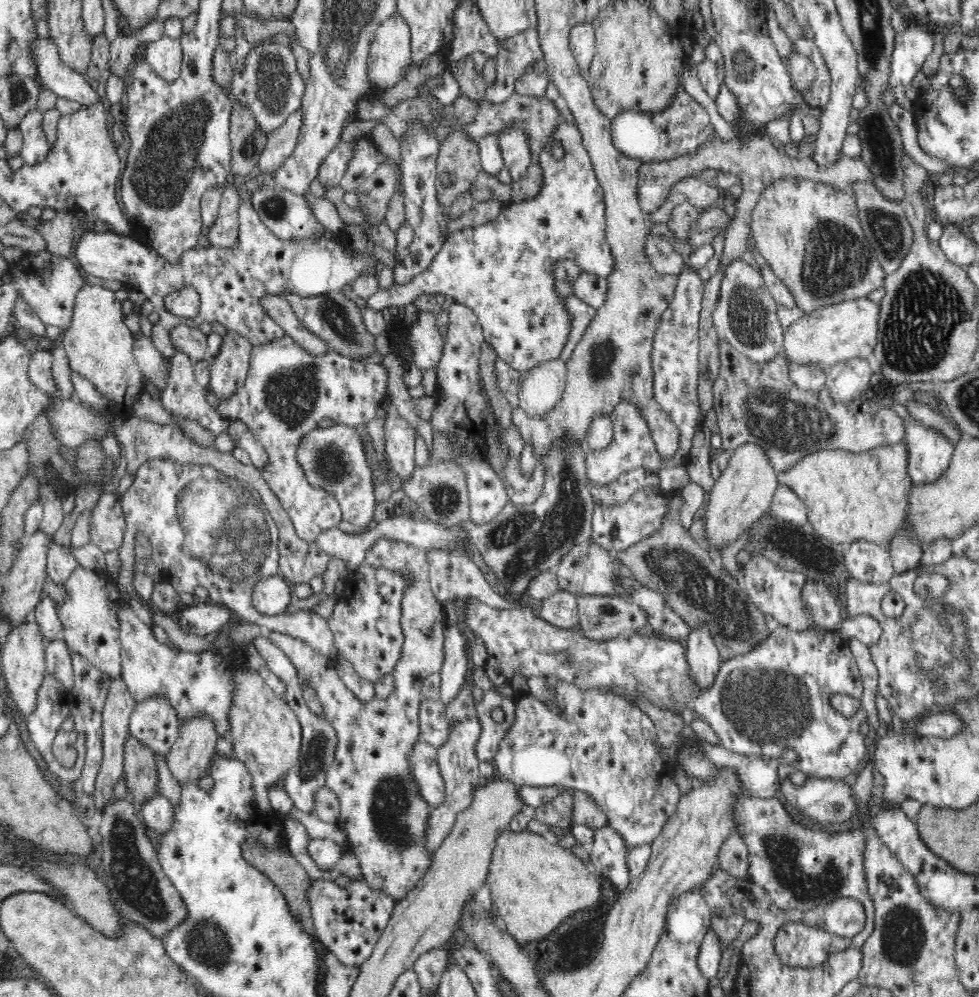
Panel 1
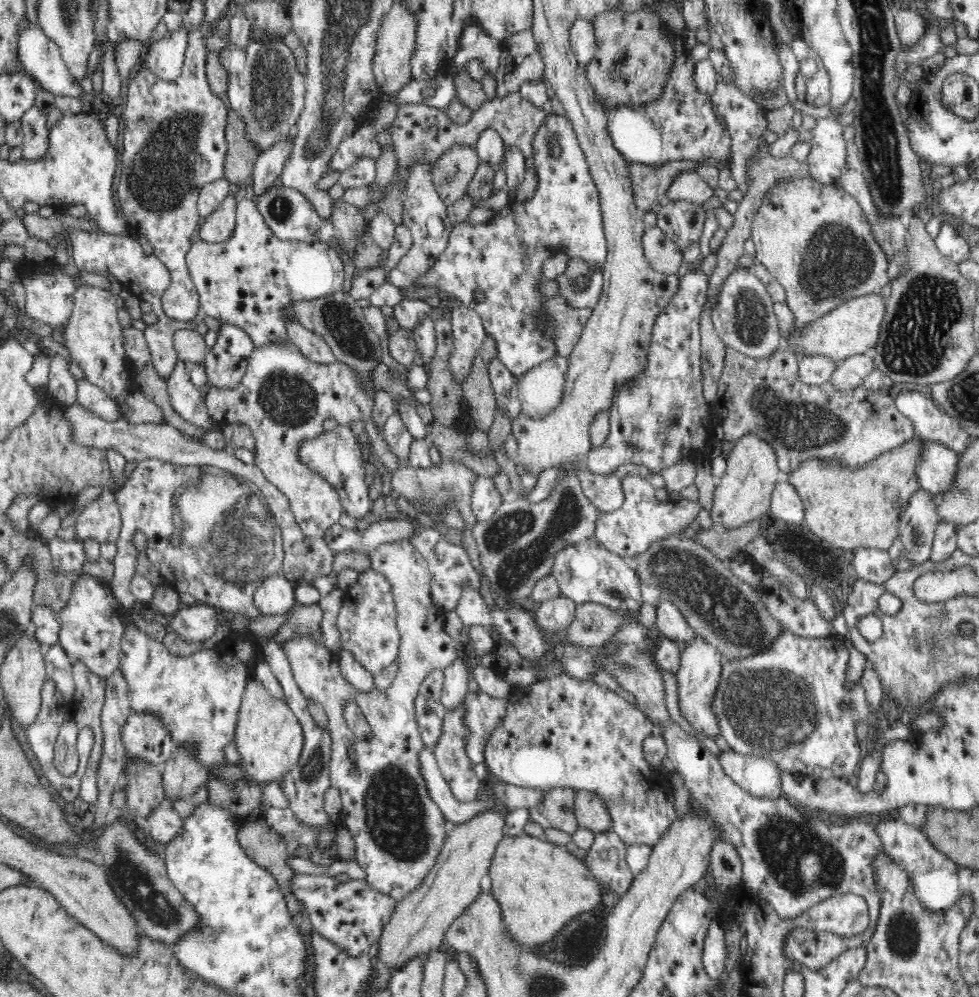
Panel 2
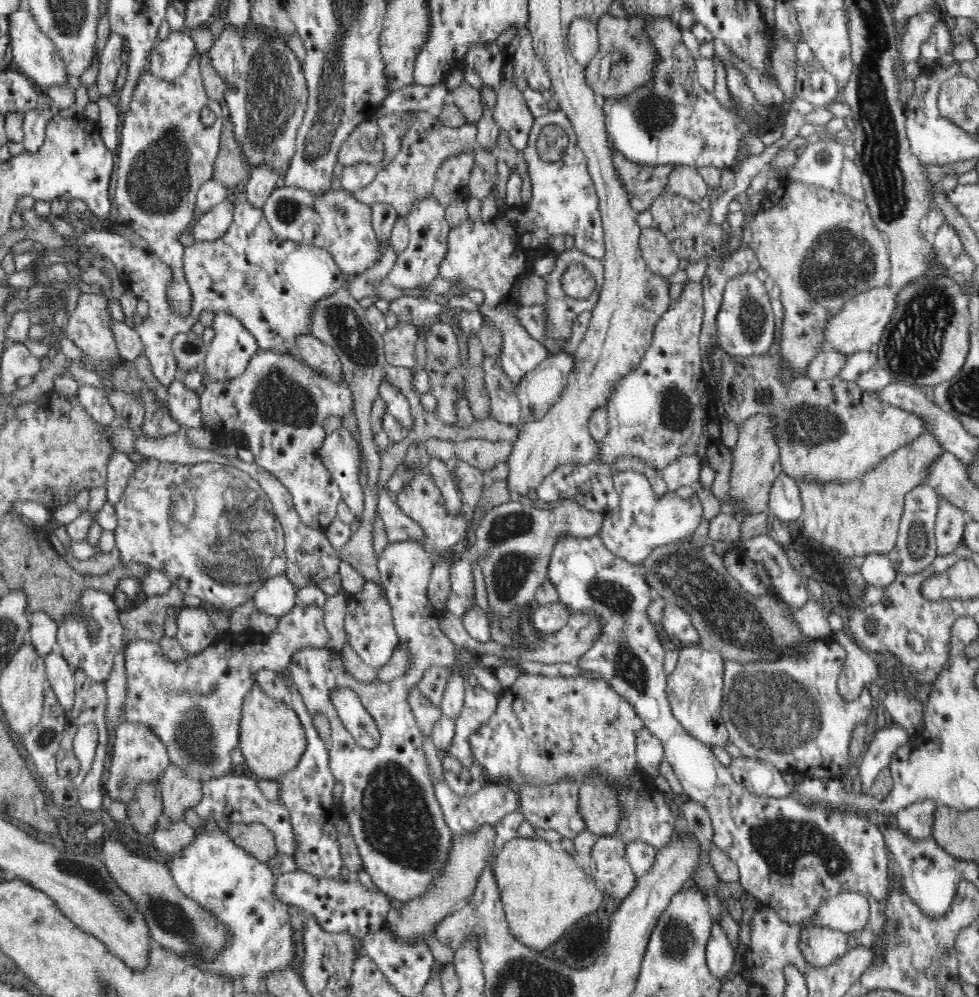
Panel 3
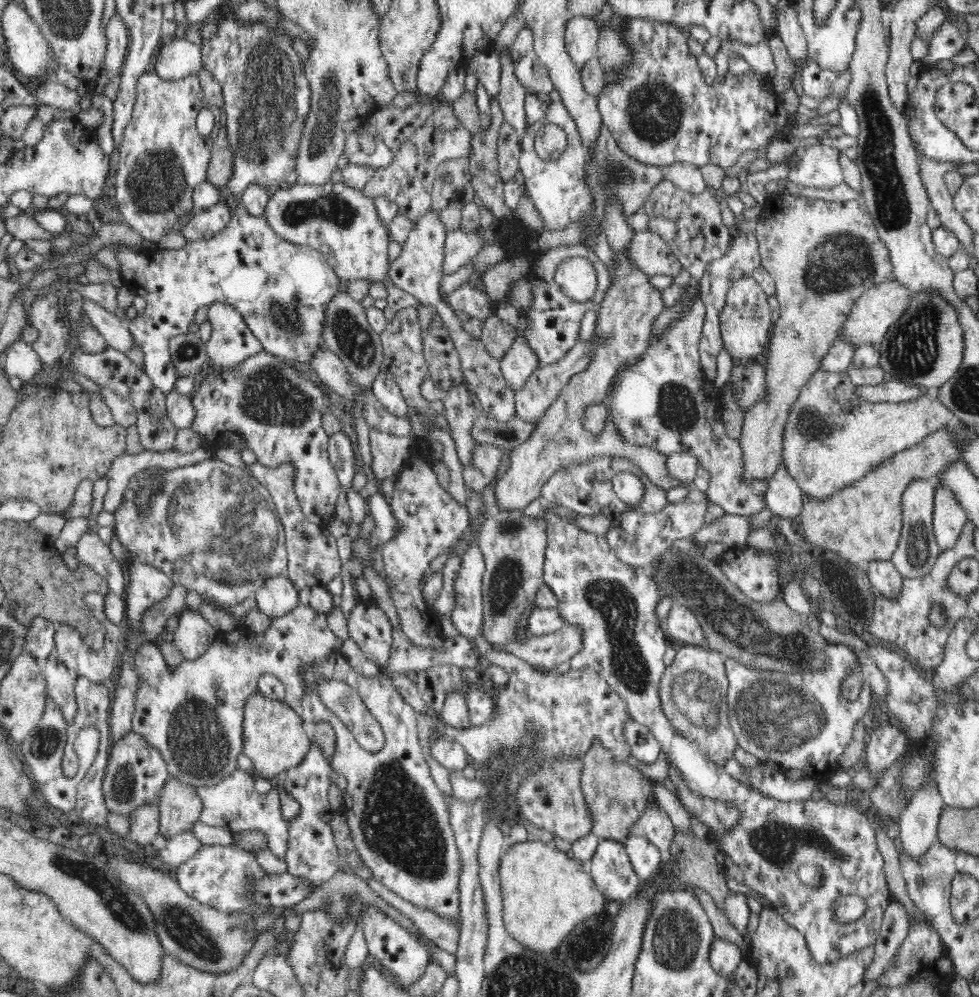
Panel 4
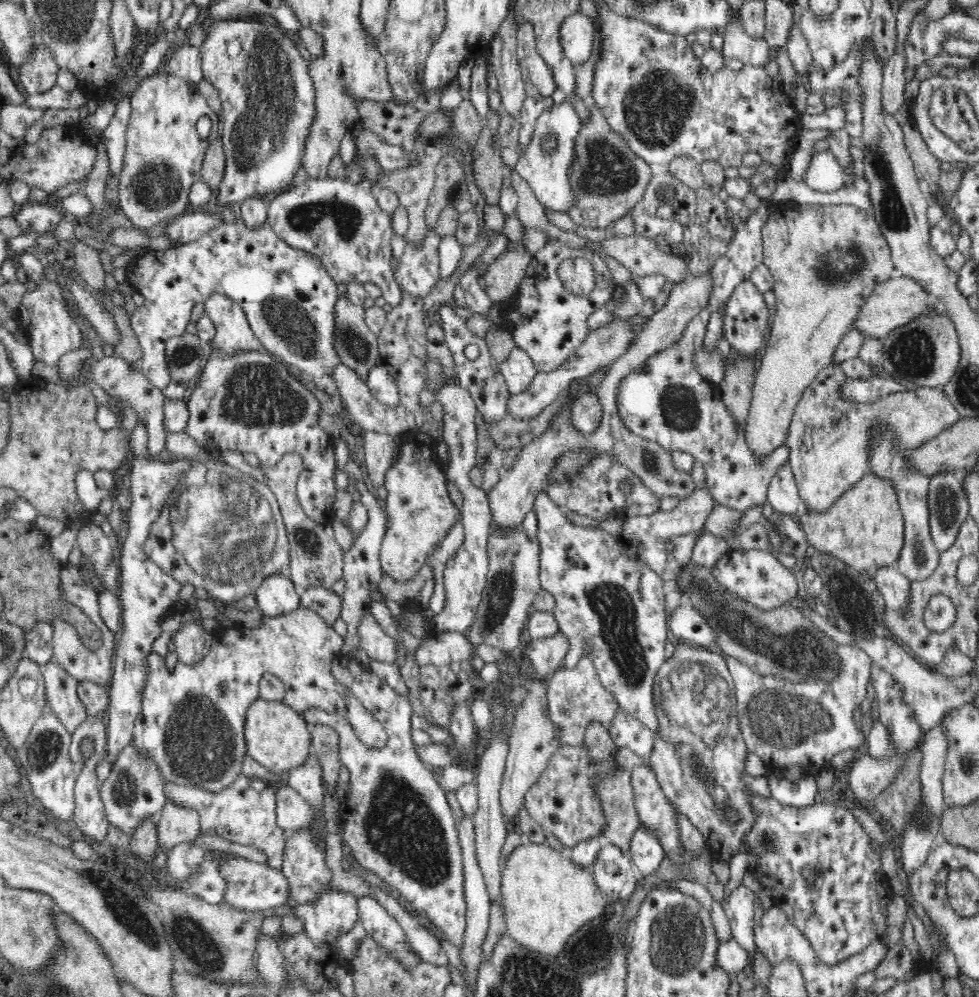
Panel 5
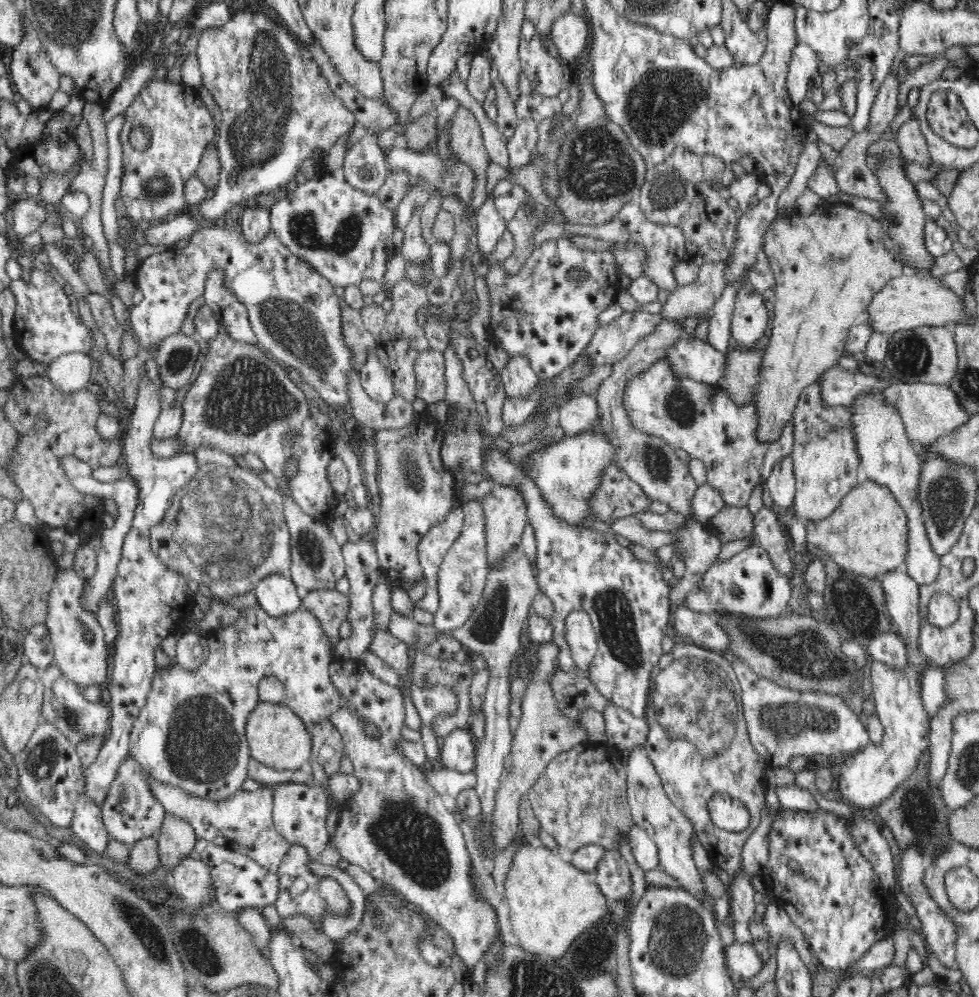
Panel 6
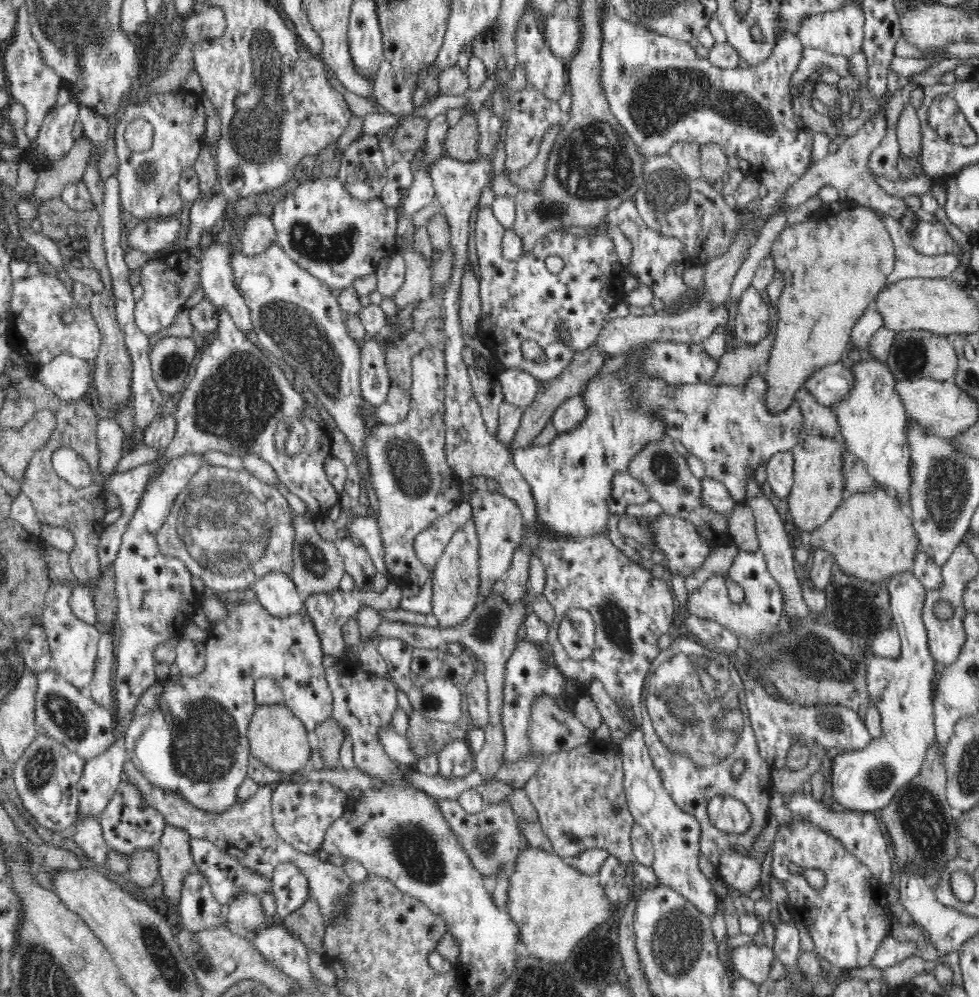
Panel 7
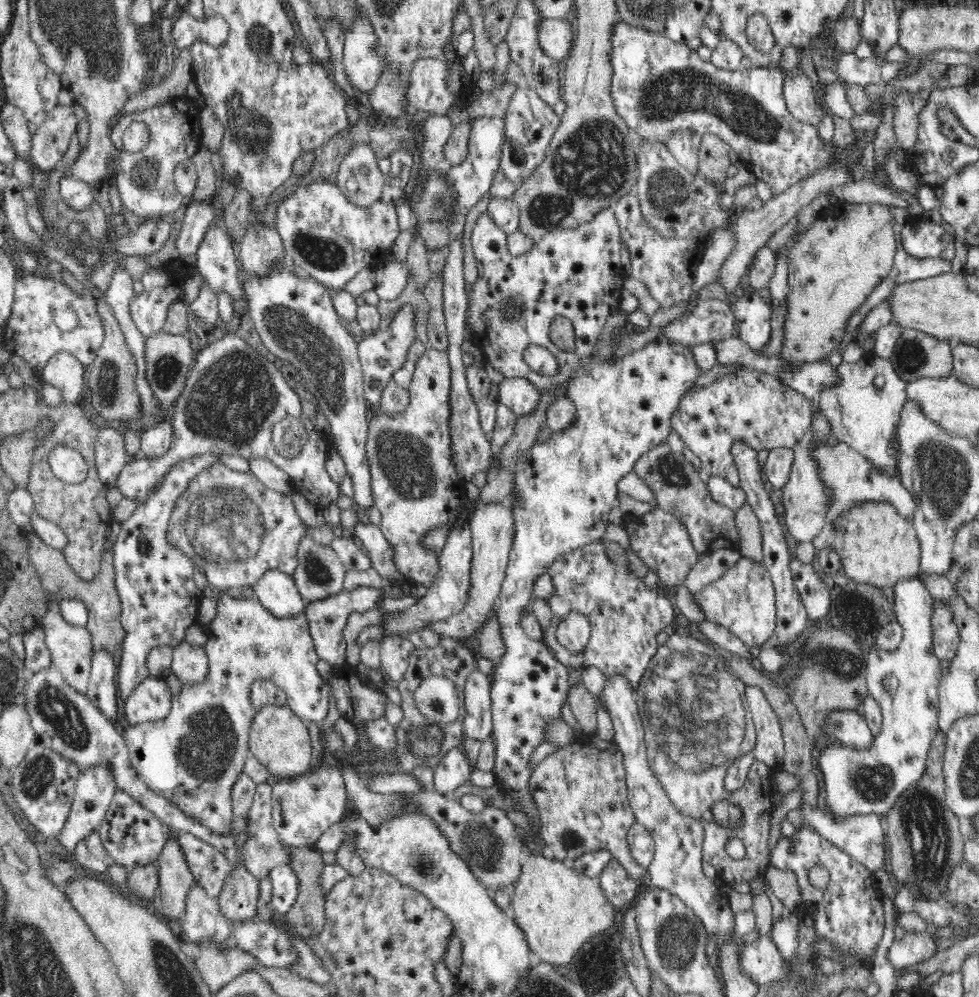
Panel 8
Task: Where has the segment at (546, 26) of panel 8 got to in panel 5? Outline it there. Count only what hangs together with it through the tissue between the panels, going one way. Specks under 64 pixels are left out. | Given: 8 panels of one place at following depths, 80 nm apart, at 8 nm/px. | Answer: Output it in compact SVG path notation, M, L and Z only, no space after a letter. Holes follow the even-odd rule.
M583 13L572 14L562 20L558 28L559 44L570 62L583 65L596 51L596 23Z

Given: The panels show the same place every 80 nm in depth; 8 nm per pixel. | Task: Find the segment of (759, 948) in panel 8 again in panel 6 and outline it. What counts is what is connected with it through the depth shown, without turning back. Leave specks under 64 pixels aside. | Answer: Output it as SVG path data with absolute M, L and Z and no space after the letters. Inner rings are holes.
M734 942L724 947L723 955L726 958L725 965L730 970L730 973L738 972L738 977L752 978L764 966L762 958L754 952L754 947L751 944Z

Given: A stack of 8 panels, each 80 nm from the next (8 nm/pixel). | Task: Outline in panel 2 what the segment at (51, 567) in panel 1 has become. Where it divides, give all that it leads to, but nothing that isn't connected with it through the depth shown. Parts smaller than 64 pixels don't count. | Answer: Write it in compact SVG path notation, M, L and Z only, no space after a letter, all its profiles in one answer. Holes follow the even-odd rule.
M56 536L46 543L51 554L51 563L56 567L56 573L81 571L85 560L82 541L76 538L64 541Z

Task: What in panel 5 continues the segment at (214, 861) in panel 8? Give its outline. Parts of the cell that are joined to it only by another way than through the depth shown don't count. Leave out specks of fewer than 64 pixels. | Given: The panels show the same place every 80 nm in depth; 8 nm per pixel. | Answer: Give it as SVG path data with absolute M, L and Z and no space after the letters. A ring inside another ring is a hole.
M206 851L217 858L217 868L219 876L222 876L225 882L222 900L229 908L234 910L246 910L254 912L267 913L275 911L279 906L288 902L290 898L290 887L288 879L282 871L270 868L268 865L262 865L253 861L248 861L240 856L234 856L229 853L218 851Z

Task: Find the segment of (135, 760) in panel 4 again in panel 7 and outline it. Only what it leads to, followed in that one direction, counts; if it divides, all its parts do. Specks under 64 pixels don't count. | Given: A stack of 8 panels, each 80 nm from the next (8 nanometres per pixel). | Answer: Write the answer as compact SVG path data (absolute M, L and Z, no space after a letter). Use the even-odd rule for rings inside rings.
M124 780L116 788L110 804L106 806L106 810L102 812L102 816L98 820L108 849L127 855L129 861L130 857L134 857L137 853L147 851L157 853L166 825L166 821L163 821L163 818L154 809L151 809L147 802L144 802L140 793L128 783L124 783Z

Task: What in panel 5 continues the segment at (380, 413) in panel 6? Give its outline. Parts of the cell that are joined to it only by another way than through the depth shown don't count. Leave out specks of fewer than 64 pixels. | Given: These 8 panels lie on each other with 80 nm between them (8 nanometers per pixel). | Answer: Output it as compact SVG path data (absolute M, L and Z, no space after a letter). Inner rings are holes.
M338 364L334 368L332 375L334 375L334 383L336 383L340 394L342 394L341 400L347 406L348 415L356 423L356 429L403 437L416 428L415 416L412 412L400 402L398 402L398 406L382 404L378 399L374 398L364 379L358 377L358 374L348 366Z

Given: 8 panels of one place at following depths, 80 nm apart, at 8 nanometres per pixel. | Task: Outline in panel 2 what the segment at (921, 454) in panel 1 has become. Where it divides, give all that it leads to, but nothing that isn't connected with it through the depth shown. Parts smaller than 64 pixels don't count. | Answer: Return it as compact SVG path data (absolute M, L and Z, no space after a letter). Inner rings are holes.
M922 439L925 449L922 450L921 462L917 466L917 477L921 488L934 496L948 493L956 485L958 455L954 450Z

